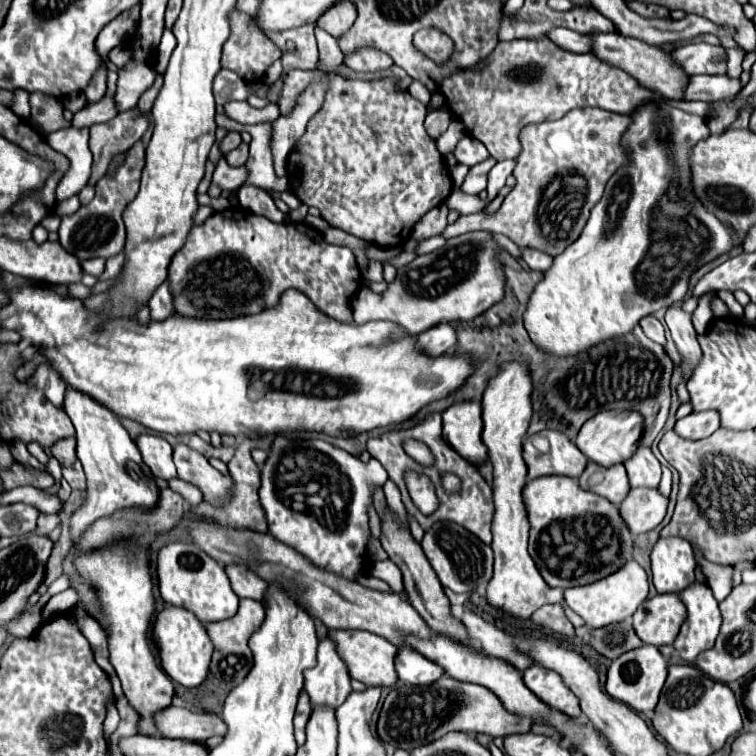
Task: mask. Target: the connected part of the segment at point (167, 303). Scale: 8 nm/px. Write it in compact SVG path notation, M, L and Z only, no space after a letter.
M165 280L149 298L149 308L151 308L151 318L161 320L173 314L173 296L169 290L169 280Z

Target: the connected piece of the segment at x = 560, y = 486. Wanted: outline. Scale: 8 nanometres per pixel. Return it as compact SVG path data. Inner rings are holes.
M541 476L525 486L531 518L531 558L553 588L573 588L597 582L631 560L633 538L619 508L607 498L583 490L577 478Z

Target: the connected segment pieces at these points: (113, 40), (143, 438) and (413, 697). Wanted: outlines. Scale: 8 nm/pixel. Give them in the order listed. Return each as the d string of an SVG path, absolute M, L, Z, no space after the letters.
M139 6L119 14L99 32L95 46L97 46L97 52L101 58L105 58L109 54L109 50L113 50L123 40L127 40L127 34L131 34L131 26L135 26L135 18L139 18Z
M141 434L137 436L135 444L143 456L143 462L151 468L153 476L165 478L165 480L171 480L177 476L175 464L171 460L171 444L163 436Z
M441 676L429 686L399 686L391 690L379 714L379 738L395 748L413 750L453 730L461 730L467 734L481 732L495 738L529 732L531 724L533 722L529 718L511 716L499 702L499 698L491 694L491 690L479 684L467 684L449 676Z

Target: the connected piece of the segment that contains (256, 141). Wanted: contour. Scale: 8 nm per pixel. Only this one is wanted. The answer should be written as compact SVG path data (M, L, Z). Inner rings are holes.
M216 114L215 121L218 127L224 127L228 131L247 131L253 138L251 140L251 154L245 164L245 168L249 172L245 184L277 192L284 192L291 188L289 178L277 178L275 170L273 170L271 148L267 146L267 130L271 128L271 124L247 126L220 114Z

